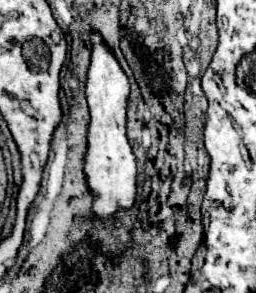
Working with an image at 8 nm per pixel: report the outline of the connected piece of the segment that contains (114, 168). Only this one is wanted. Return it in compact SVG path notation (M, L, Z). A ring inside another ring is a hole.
M90 31L92 57L86 79L86 101L90 111L88 147L84 157L86 185L92 193L92 215L96 219L112 219L118 211L130 209L136 199L136 157L126 137L126 105L130 97L130 83L120 67L116 55L104 43L98 31Z

